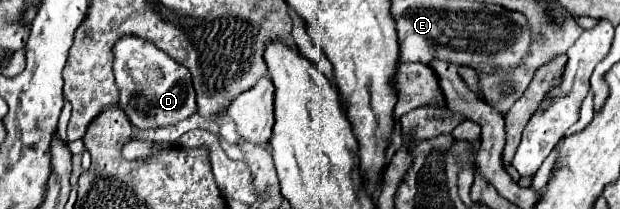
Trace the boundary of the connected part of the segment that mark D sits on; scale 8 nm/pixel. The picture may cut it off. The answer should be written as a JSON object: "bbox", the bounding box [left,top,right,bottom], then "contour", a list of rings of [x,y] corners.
{"bbox":[115,36,197,130],"contour":[[[123,36],[115,48],[115,80],[121,90],[119,106],[129,116],[131,124],[141,130],[173,126],[197,112],[195,90],[191,84],[191,72],[177,64],[171,56],[159,50],[155,44],[145,42],[137,36]]]}

